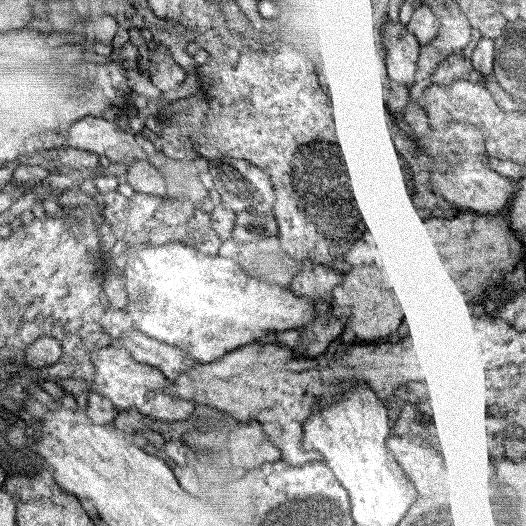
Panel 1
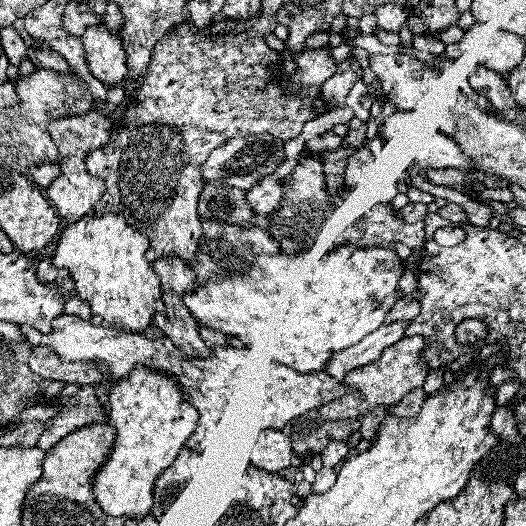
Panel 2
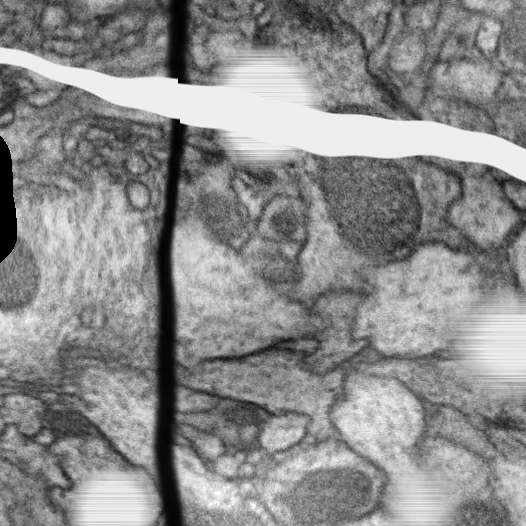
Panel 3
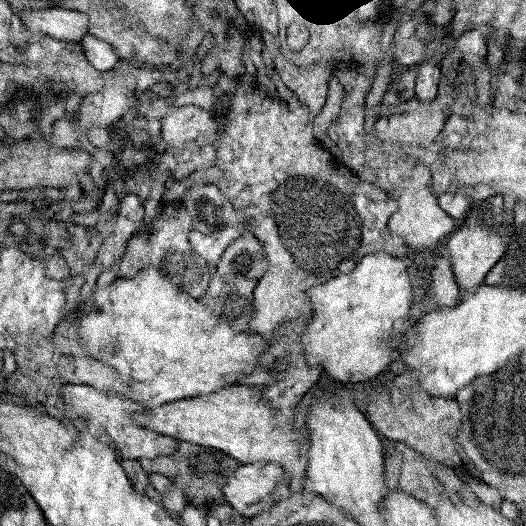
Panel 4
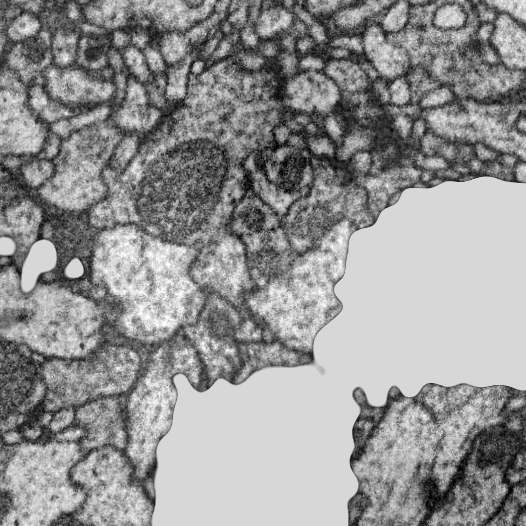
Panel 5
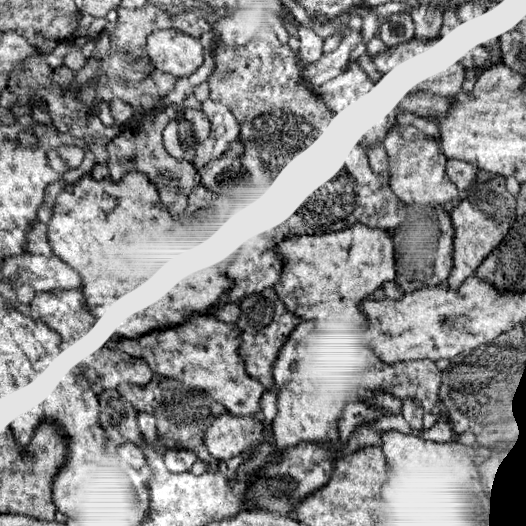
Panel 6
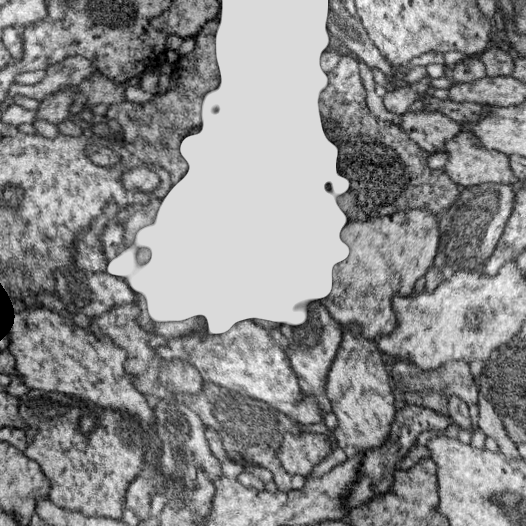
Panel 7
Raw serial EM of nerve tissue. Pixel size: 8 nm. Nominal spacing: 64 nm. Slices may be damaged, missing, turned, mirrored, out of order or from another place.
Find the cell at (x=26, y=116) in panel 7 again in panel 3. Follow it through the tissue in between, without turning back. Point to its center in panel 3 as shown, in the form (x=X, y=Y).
(x=51, y=152)

